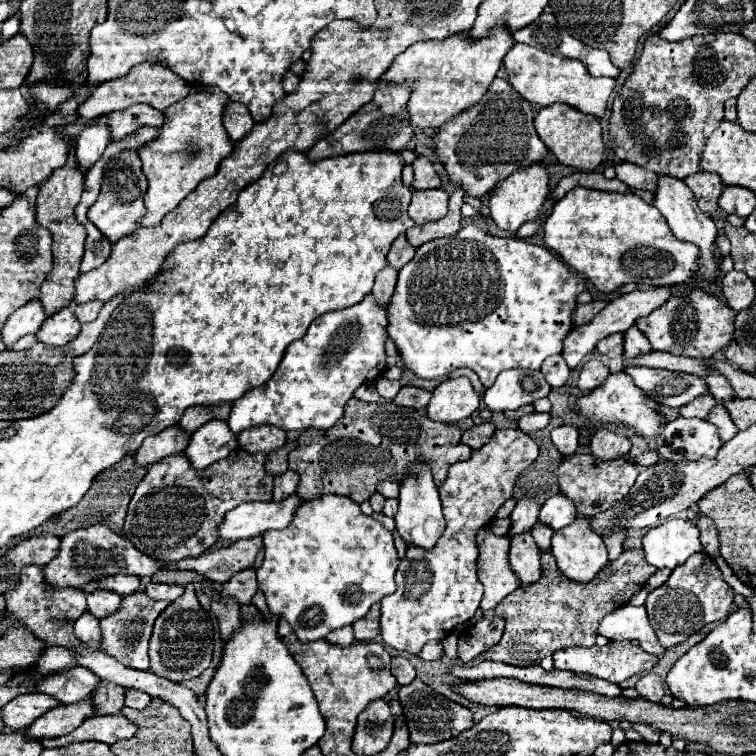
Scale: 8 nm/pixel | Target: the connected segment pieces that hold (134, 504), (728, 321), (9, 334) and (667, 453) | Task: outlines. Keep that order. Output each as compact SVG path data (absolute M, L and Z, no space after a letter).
M234 450L228 458L196 470L184 452L162 458L150 466L130 500L124 536L140 552L162 562L178 562L204 554L218 542L218 524L222 524L226 512L244 502L272 500L272 476L266 472L264 460L266 452L248 454Z
M694 288L690 296L670 298L664 306L654 310L650 316L640 318L636 326L650 340L654 350L704 360L704 358L712 358L718 350L728 346L734 334L734 318L736 312L730 310L722 300L710 296L702 288Z
M30 300L30 304L24 304L22 308L18 308L18 312L14 312L14 316L10 316L10 320L4 324L2 328L4 344L10 346L12 342L16 342L18 338L30 332L36 334L44 320L46 320L46 314L40 300Z
M682 418L664 424L656 436L656 450L666 460L698 460L702 456L714 458L722 448L718 428L708 420Z

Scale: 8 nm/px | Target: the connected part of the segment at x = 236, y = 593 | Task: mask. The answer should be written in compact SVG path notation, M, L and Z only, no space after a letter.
M246 568L238 572L236 576L232 576L230 582L222 586L222 592L226 596L234 596L240 604L250 604L252 596L256 594L256 570Z

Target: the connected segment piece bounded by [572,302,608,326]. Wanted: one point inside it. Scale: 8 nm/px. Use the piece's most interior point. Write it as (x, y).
(582, 314)

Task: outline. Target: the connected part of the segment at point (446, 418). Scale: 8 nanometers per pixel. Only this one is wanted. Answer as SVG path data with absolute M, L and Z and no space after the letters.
M448 378L436 386L428 402L428 416L436 422L458 422L468 418L480 404L480 394L468 378Z

